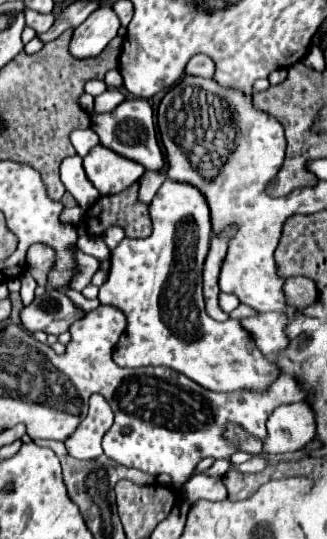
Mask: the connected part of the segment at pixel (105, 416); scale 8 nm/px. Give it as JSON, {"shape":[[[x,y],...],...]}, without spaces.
{"shape":[[[93,394],[89,400],[89,414],[75,428],[73,434],[65,438],[65,448],[73,458],[91,460],[103,454],[101,438],[113,424],[113,412],[100,394]]]}

